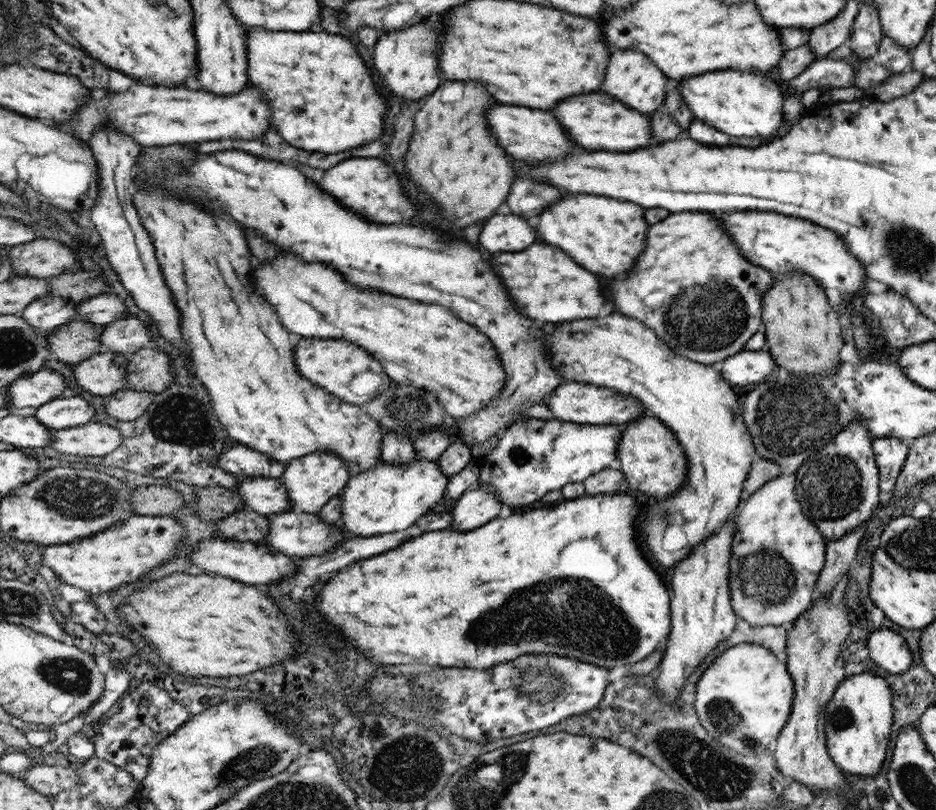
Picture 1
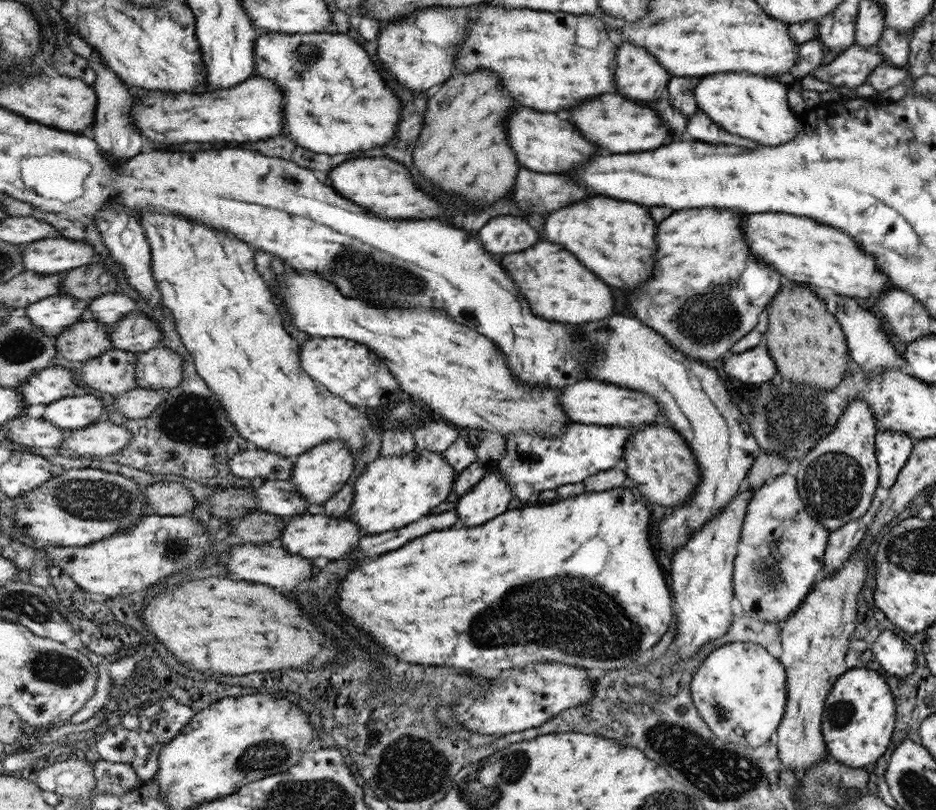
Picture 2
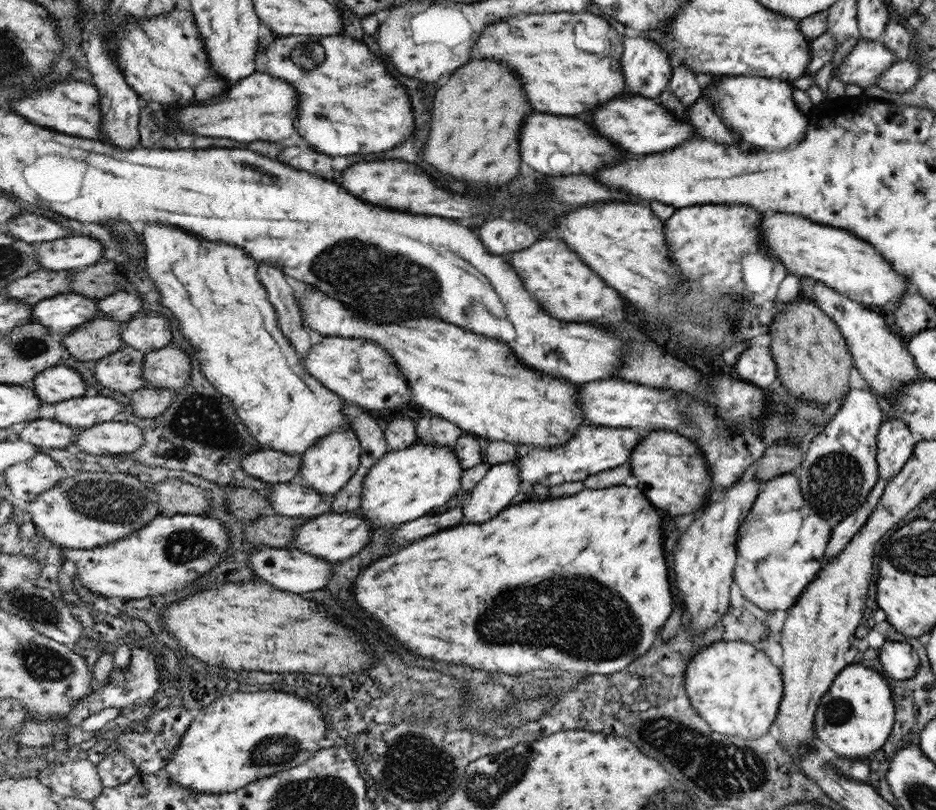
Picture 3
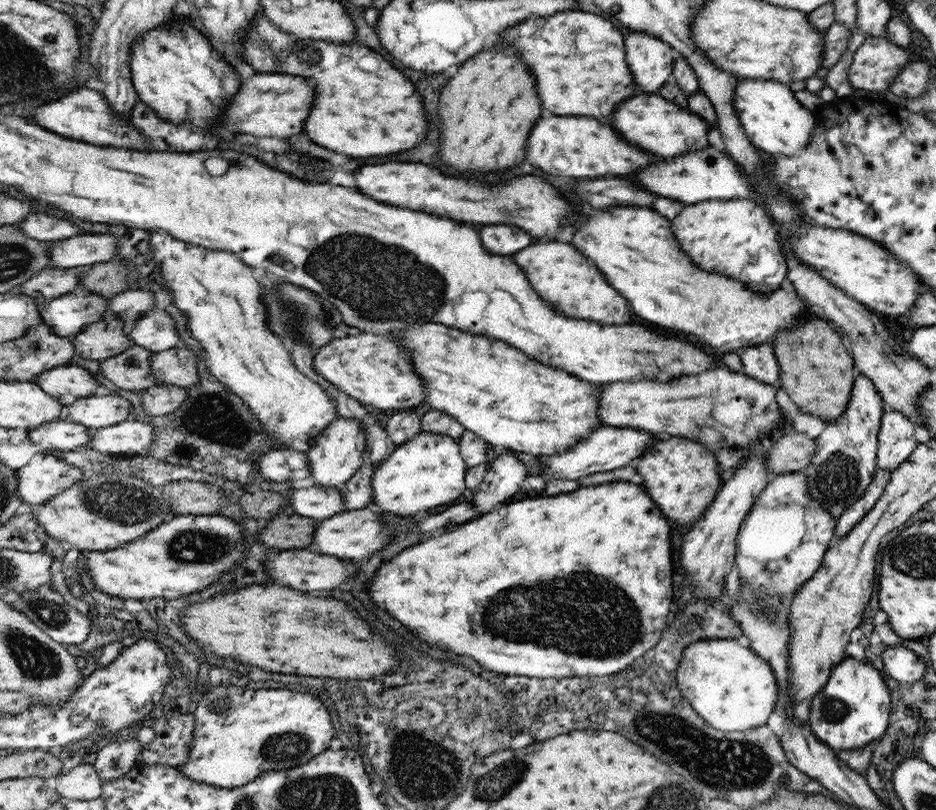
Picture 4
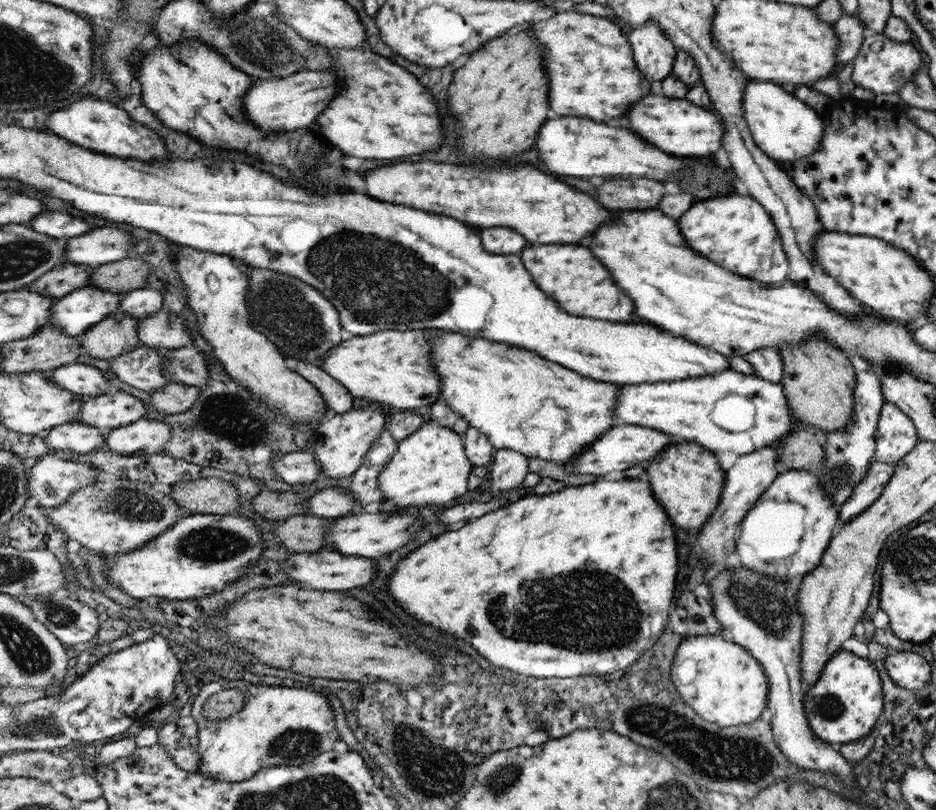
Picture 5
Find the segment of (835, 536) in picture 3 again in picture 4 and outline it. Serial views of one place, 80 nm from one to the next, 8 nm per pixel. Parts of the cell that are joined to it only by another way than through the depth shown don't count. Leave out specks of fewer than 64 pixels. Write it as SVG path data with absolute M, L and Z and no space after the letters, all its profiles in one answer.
M878 467L876 473L873 482L869 488L866 488L865 494L852 506L846 507L846 510L837 518L836 538L848 535L860 520L872 510L873 506L878 503L881 495L884 494L892 472Z

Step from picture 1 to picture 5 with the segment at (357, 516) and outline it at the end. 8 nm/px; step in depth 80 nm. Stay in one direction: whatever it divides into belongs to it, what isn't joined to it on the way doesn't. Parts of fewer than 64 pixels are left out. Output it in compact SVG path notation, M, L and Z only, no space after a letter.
M429 420L416 432L398 441L389 463L378 475L378 487L383 492L384 500L391 500L396 504L394 510L446 504L468 492L468 476L472 463L465 452L463 434Z

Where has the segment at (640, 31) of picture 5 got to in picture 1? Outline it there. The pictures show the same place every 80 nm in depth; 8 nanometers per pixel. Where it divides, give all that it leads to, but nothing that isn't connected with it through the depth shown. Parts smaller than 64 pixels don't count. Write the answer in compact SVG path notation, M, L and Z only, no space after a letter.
M615 50L614 58L610 59L610 72L606 72L602 92L614 96L616 100L622 100L628 108L634 108L642 114L653 114L664 106L671 81L659 69L654 66L653 60L643 52L635 50Z

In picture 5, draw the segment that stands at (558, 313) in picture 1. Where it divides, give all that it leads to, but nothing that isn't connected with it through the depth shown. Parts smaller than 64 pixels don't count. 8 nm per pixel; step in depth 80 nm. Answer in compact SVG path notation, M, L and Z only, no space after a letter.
M548 244L540 248L528 248L522 252L522 260L526 260L526 268L534 272L534 280L542 284L542 290L548 296L554 296L558 300L560 308L566 308L572 316L586 316L586 318L600 318L610 322L628 322L634 314L634 304L614 284L610 278L610 272L602 266L602 262L582 246L566 244L564 248L560 244Z

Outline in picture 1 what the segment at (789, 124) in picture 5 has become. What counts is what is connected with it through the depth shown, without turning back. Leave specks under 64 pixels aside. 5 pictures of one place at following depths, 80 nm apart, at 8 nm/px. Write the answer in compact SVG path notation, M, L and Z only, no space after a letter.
M726 69L710 71L696 76L686 76L678 81L685 105L692 110L694 119L703 120L730 136L758 138L780 137L780 126L784 126L783 84L776 83L767 74Z

